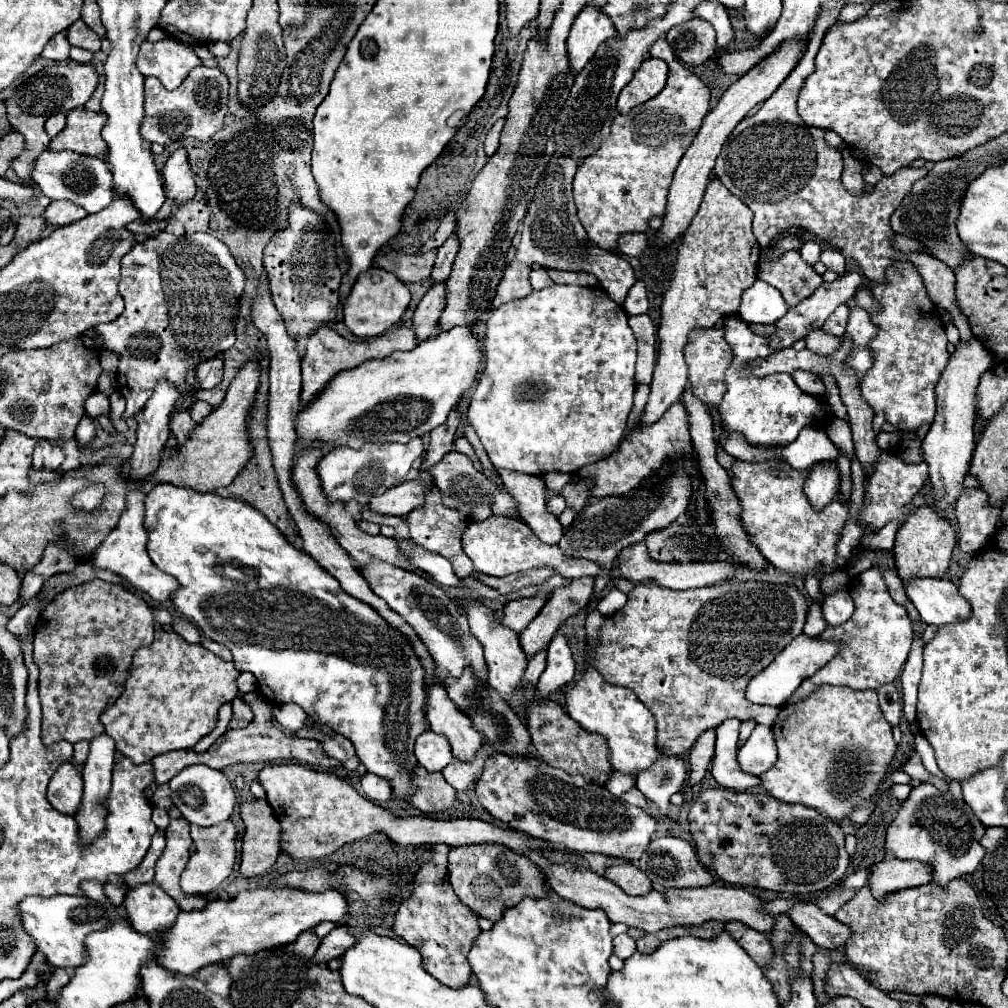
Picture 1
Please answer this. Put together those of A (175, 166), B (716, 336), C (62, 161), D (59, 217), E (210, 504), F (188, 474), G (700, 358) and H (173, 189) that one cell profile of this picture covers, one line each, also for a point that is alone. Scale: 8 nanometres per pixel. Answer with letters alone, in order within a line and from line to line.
A H
B G
C
D
E
F

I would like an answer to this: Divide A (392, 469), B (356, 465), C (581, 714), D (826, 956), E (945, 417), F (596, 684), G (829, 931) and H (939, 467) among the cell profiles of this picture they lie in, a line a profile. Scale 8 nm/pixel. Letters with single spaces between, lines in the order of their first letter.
A B
C F
D
E H
G

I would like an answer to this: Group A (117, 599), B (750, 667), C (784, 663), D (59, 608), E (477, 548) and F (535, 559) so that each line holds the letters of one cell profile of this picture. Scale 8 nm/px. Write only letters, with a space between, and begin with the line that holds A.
A D
B
C
E F

